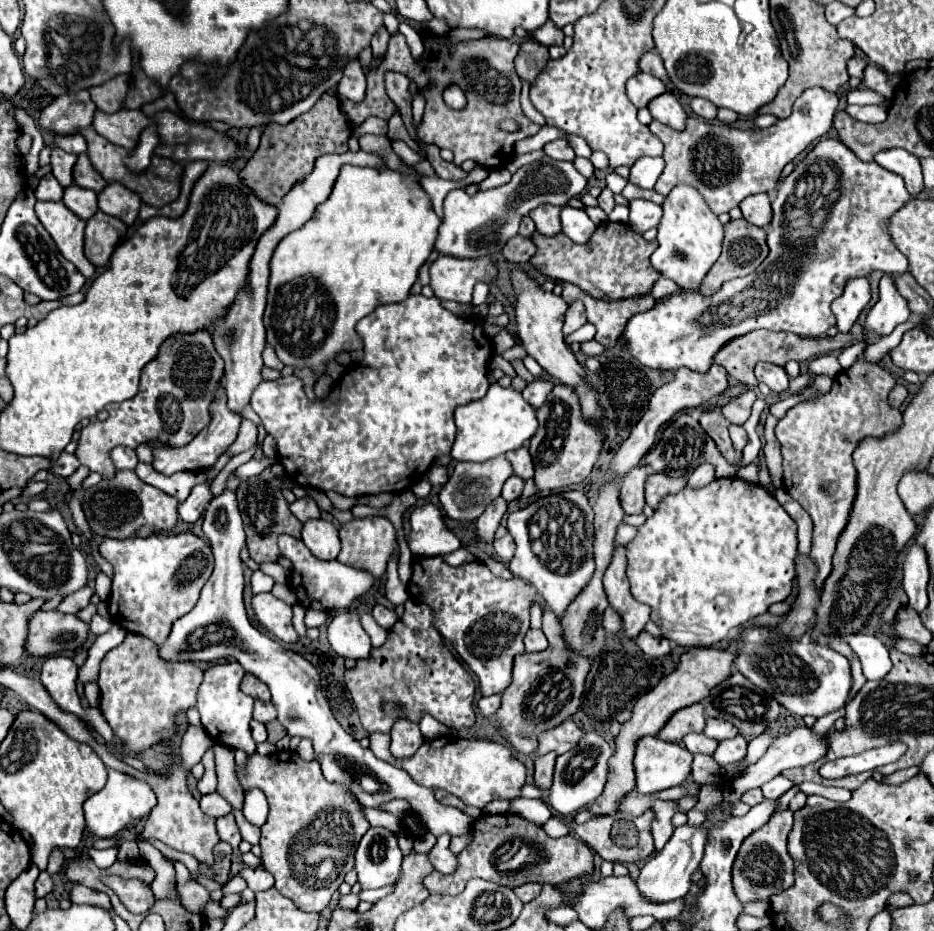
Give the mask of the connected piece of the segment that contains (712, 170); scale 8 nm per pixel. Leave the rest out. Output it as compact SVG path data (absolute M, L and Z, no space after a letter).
M809 88L801 94L801 98L797 98L789 118L779 120L765 130L737 130L737 128L731 128L725 124L711 124L711 122L705 122L697 116L691 116L687 120L687 128L683 132L675 132L669 126L653 120L649 124L649 128L655 136L659 136L659 140L665 146L665 150L663 150L665 170L655 184L655 192L667 196L675 184L681 184L681 182L691 184L693 188L699 190L699 194L707 200L707 204L711 206L711 210L715 214L729 212L731 208L739 206L741 200L747 198L749 194L773 192L777 188L781 170L789 162L793 162L811 142L819 140L821 136L825 136L829 132L829 128L833 126L833 116L837 112L837 106L839 106L839 96L835 92L827 92L825 88Z

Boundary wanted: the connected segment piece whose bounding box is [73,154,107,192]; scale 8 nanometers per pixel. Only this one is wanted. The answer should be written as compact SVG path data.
M79 154L79 160L73 168L73 178L75 178L75 184L81 186L81 188L89 188L89 190L95 190L95 192L101 192L107 184L105 178L101 178L101 174L93 168L91 160L87 154Z

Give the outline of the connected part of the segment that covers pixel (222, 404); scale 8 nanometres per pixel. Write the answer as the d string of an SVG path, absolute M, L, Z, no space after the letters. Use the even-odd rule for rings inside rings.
M219 382L219 388L217 388L217 396L213 398L213 406L211 406L211 422L207 424L205 430L201 430L187 446L167 446L167 444L161 444L161 446L155 446L153 448L153 468L165 476L171 476L179 470L191 470L191 472L203 472L203 470L209 470L217 460L219 456L235 442L237 438L237 432L239 432L239 424L241 424L241 416L231 412L227 408L227 398L225 398L225 390L223 390L223 382Z

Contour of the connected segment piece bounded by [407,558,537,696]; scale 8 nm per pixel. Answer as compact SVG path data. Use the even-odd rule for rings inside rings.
M415 558L413 576L407 586L409 586L409 596L413 602L427 604L433 610L441 636L453 644L453 648L459 652L465 664L477 674L483 696L501 694L511 684L511 668L513 668L515 656L525 652L523 638L529 630L529 608L537 594L535 588L521 578L511 578L511 580L497 578L479 560L451 568L441 558L419 558L419 560Z

